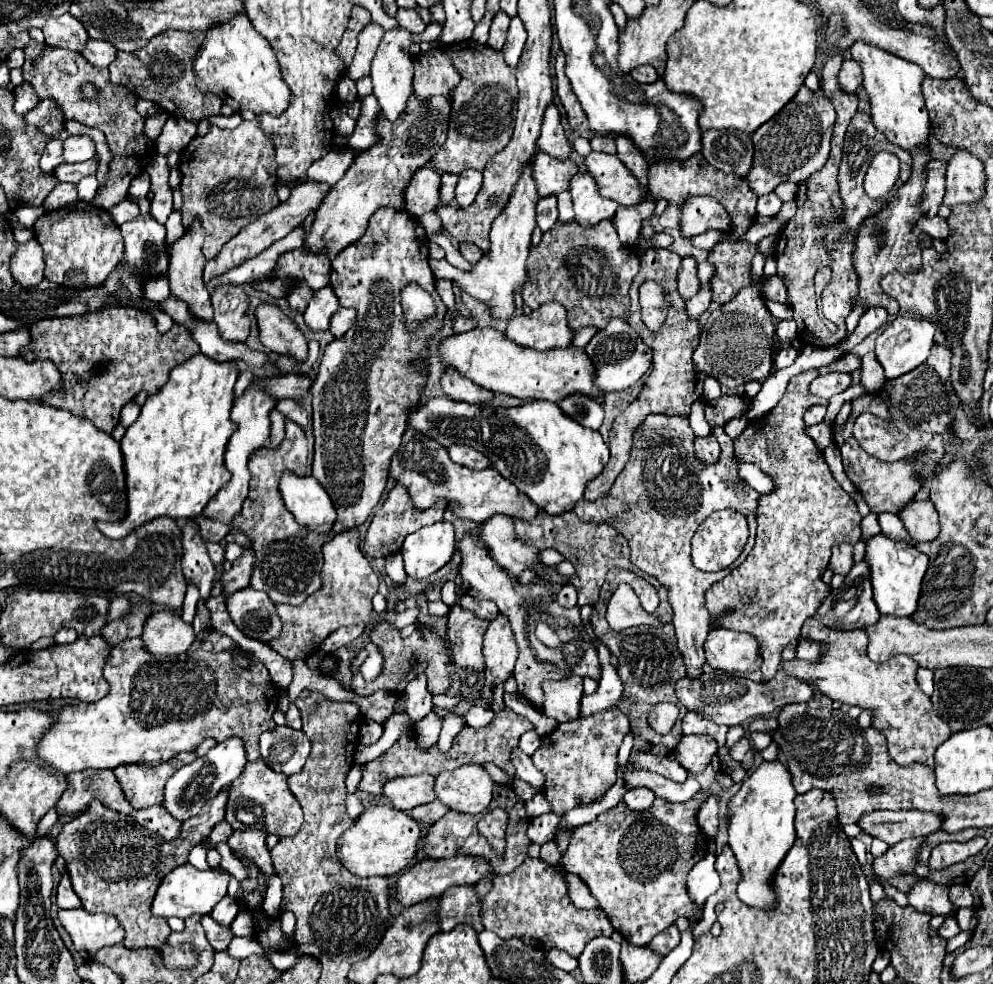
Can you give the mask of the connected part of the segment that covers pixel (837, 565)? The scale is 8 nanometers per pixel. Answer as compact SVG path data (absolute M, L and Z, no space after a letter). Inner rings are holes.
M841 543L841 545L833 547L833 555L831 555L829 567L833 569L833 573L847 575L849 569L853 567L853 545Z

